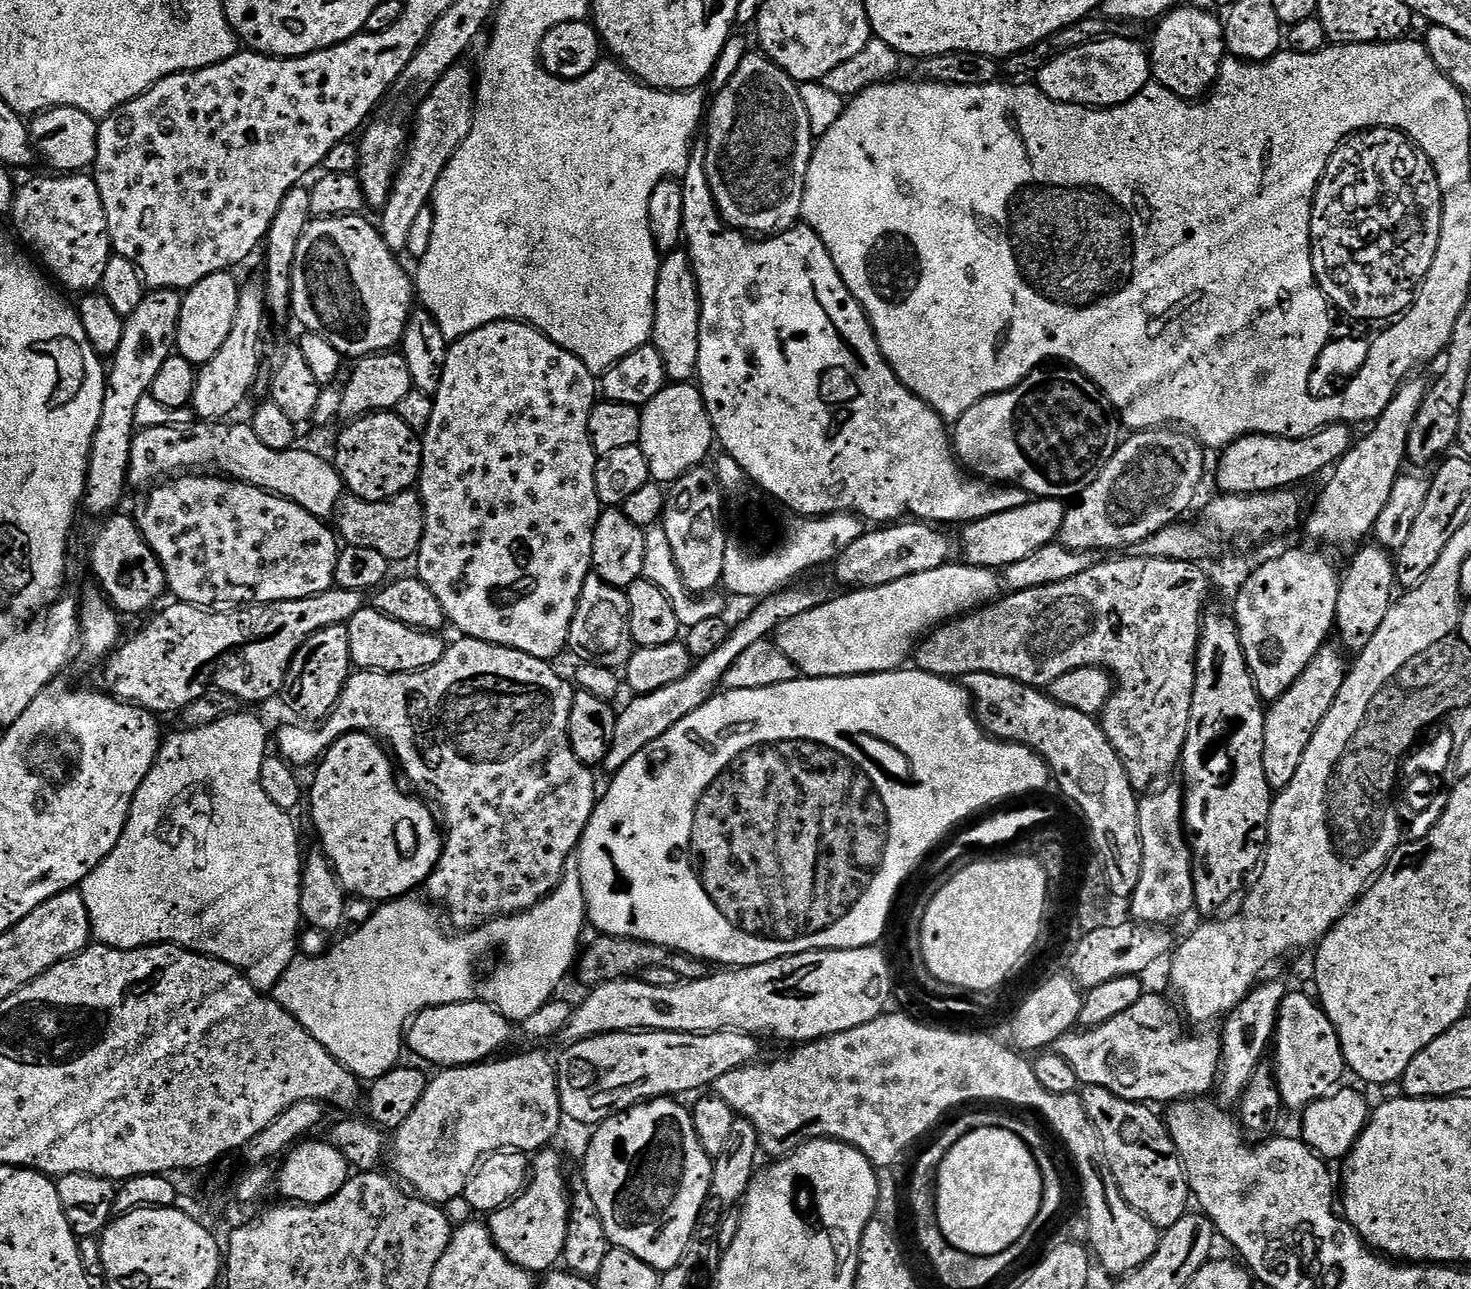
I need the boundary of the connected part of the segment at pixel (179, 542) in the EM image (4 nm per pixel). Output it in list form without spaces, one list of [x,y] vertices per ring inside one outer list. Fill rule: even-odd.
[[[180,474],[175,478],[165,479],[157,483],[149,496],[140,500],[140,505],[134,511],[136,525],[140,527],[140,533],[150,546],[150,550],[158,558],[158,562],[164,571],[166,588],[173,592],[177,601],[194,604],[201,608],[211,609],[213,606],[251,606],[254,604],[273,604],[283,600],[297,600],[298,598],[310,598],[314,594],[322,594],[327,588],[333,587],[336,582],[336,560],[340,556],[338,536],[331,527],[328,528],[321,517],[310,514],[302,506],[298,506],[293,500],[287,500],[285,496],[277,496],[274,492],[267,492],[253,484],[247,484],[244,480],[233,480],[224,474],[214,476],[190,476],[194,474]]]

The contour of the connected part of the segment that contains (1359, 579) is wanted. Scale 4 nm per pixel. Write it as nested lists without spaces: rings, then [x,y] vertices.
[[[1379,546],[1371,547],[1362,549],[1353,558],[1352,565],[1345,572],[1343,569],[1339,577],[1340,589],[1336,603],[1334,632],[1335,635],[1340,635],[1339,643],[1345,653],[1359,654],[1362,650],[1366,650],[1366,646],[1370,646],[1370,638],[1378,634],[1382,618],[1386,618],[1394,603],[1392,584],[1397,583],[1397,578],[1393,557]]]

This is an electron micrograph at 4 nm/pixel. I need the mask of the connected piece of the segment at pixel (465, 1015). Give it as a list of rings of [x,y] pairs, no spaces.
[[[480,998],[463,1000],[461,1004],[434,1006],[419,1012],[406,1029],[406,1048],[409,1053],[417,1052],[425,1060],[425,1062],[423,1061],[425,1065],[437,1064],[435,1067],[440,1070],[463,1068],[466,1064],[479,1064],[503,1053],[505,1051],[503,1048],[512,1040],[512,1028],[514,1028],[513,1021],[507,1020],[499,1008],[491,1003]]]

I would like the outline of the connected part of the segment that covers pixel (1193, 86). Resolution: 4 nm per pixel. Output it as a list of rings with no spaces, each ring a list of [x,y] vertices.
[[[1185,6],[1174,8],[1160,17],[1155,28],[1152,48],[1148,52],[1151,79],[1178,98],[1189,102],[1207,97],[1216,79],[1220,77],[1220,67],[1226,58],[1221,17],[1211,16],[1200,8]]]

